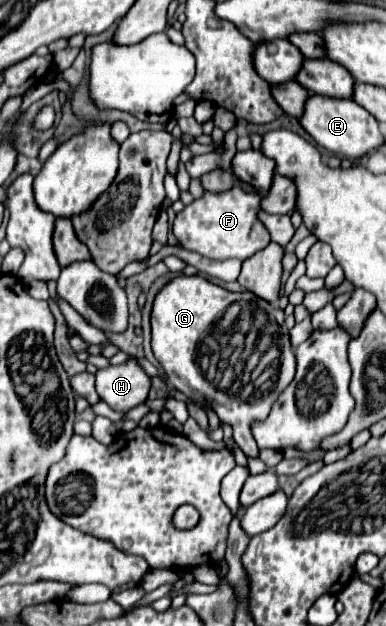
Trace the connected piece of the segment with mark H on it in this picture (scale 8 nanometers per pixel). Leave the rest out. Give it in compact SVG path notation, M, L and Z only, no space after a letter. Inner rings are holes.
M128 358L124 364L108 366L96 374L96 390L100 398L114 410L128 412L148 398L152 380L138 364Z

